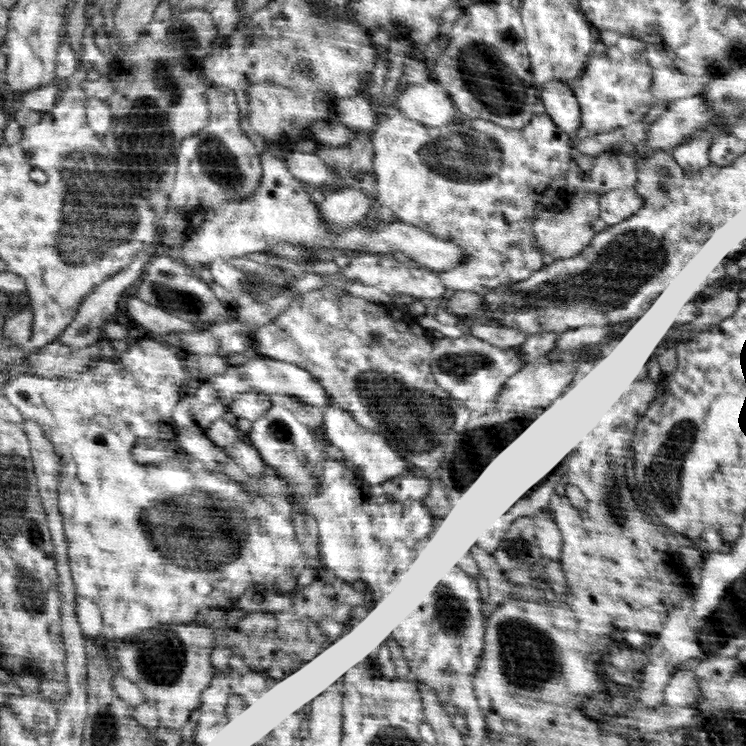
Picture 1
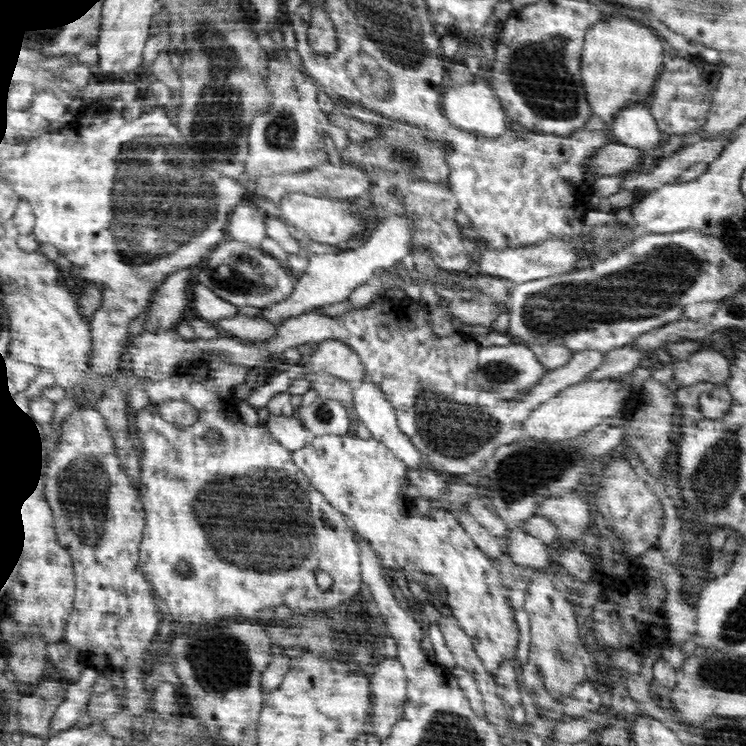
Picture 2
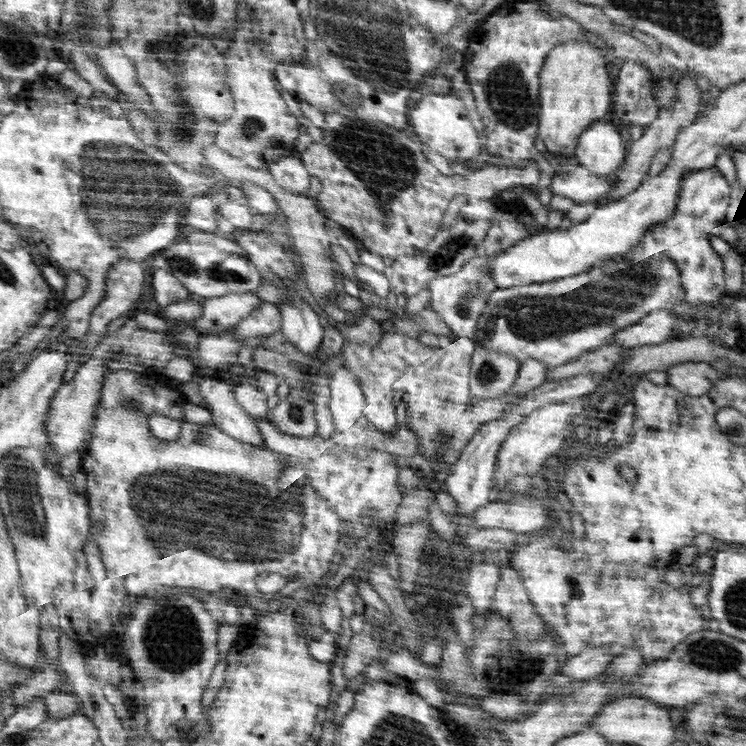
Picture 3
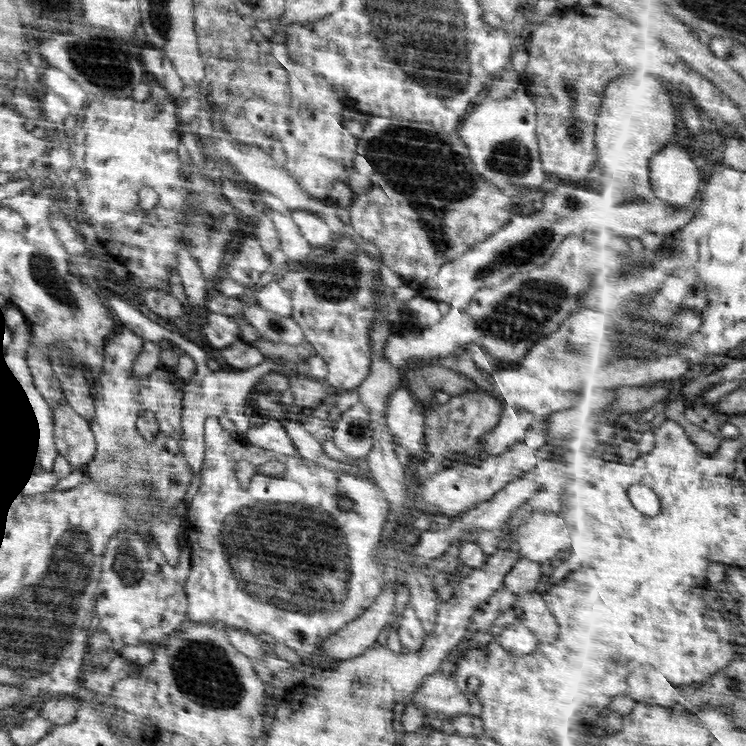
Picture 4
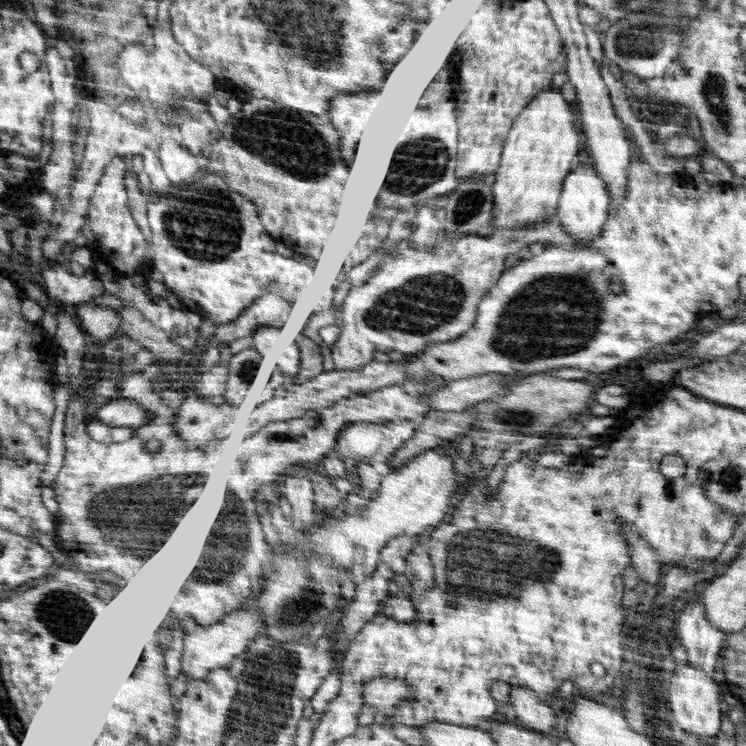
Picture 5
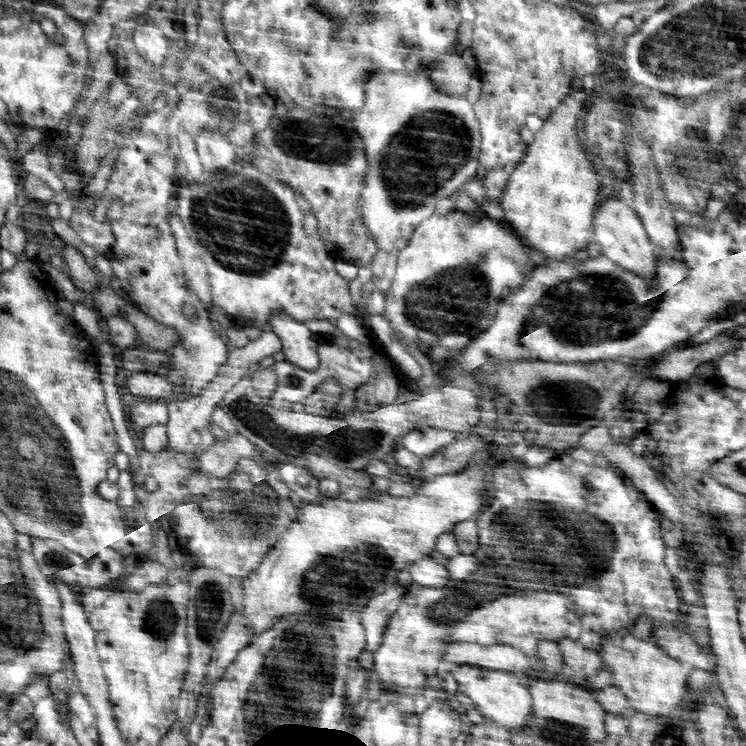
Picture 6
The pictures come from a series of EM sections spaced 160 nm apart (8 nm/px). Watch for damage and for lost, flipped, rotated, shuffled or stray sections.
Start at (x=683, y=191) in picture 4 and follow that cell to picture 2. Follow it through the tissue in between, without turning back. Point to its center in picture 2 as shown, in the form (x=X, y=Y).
(x=634, y=126)

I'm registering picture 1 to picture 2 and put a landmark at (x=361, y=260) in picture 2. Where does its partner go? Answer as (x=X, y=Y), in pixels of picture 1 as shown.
(x=283, y=264)

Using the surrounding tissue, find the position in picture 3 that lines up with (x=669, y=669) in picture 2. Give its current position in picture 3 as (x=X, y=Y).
(x=667, y=648)

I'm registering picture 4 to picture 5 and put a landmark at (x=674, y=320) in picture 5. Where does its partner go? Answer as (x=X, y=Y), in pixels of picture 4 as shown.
(x=738, y=331)

